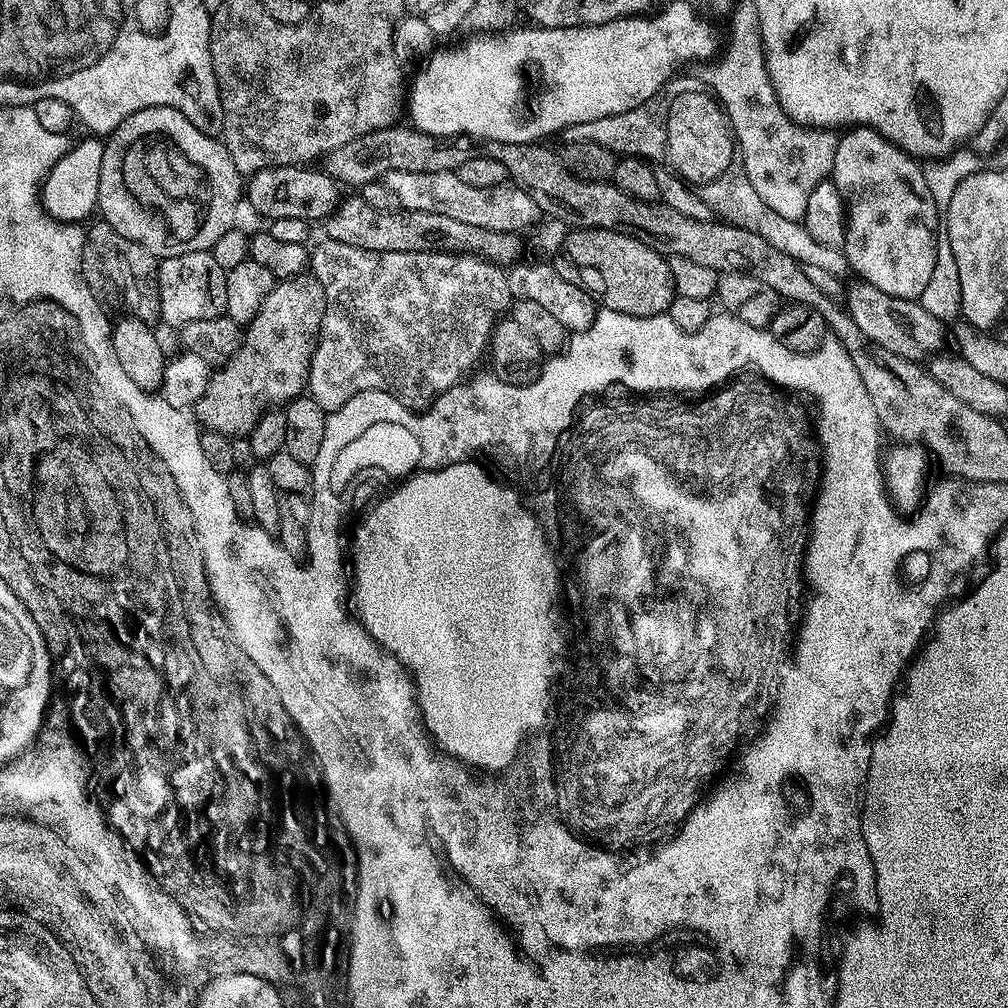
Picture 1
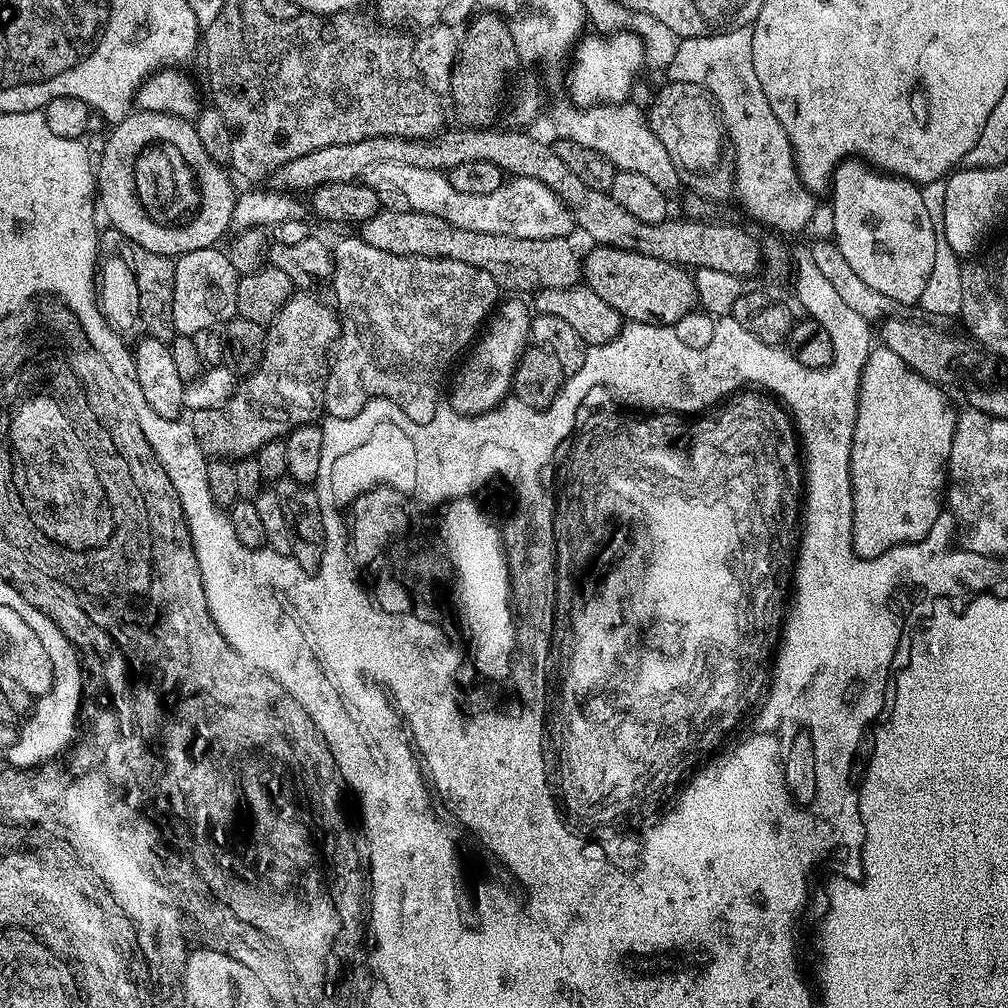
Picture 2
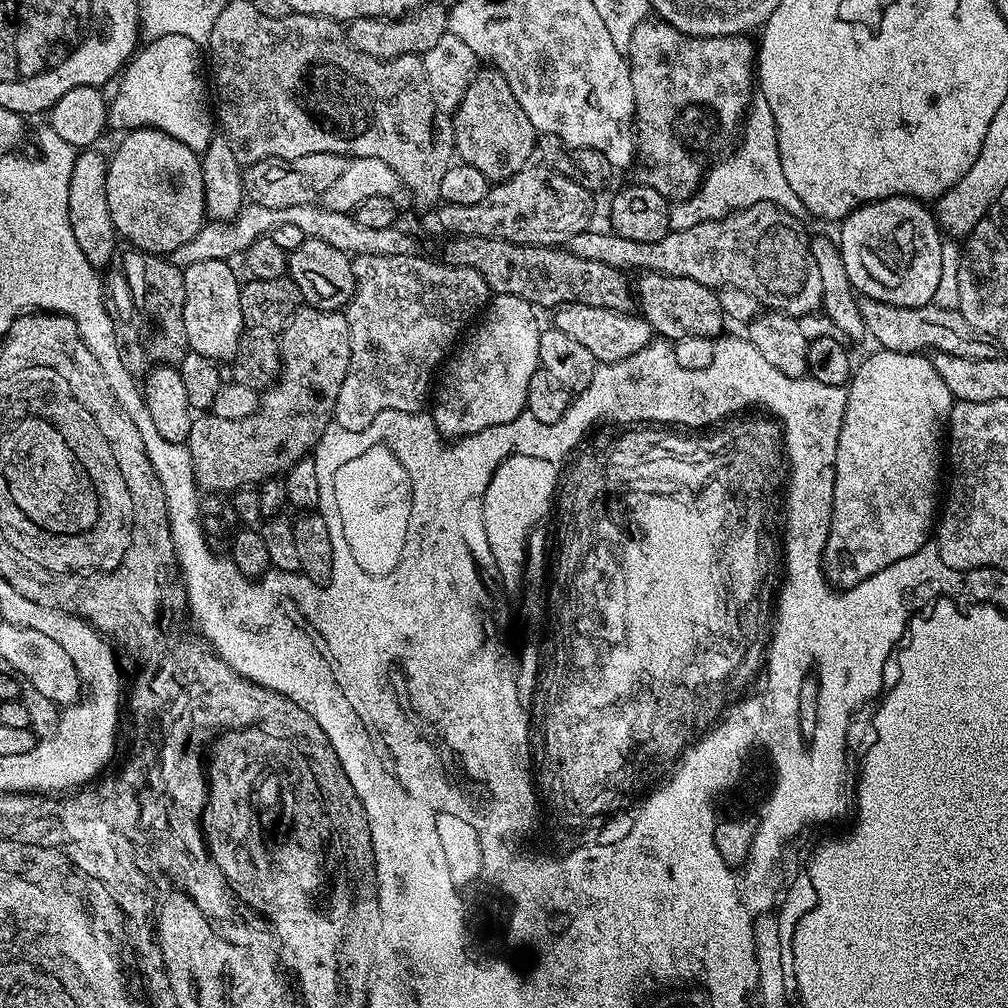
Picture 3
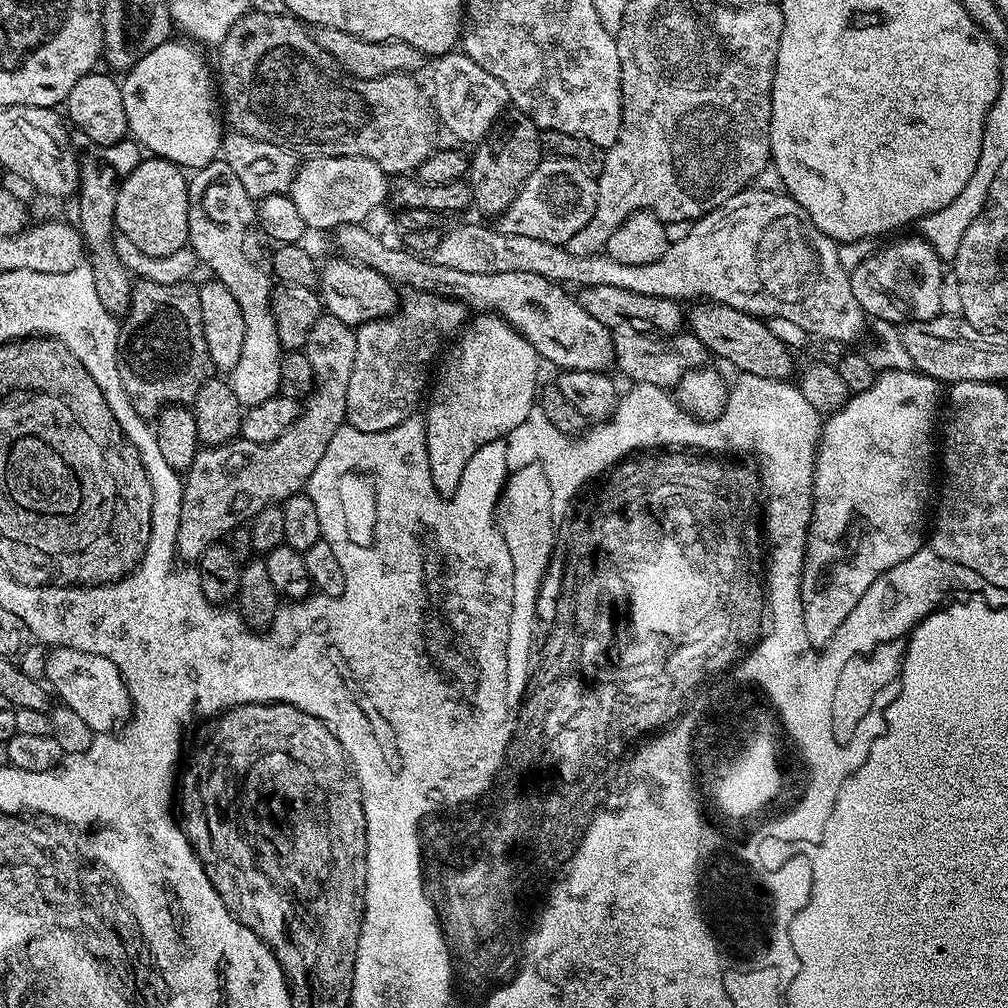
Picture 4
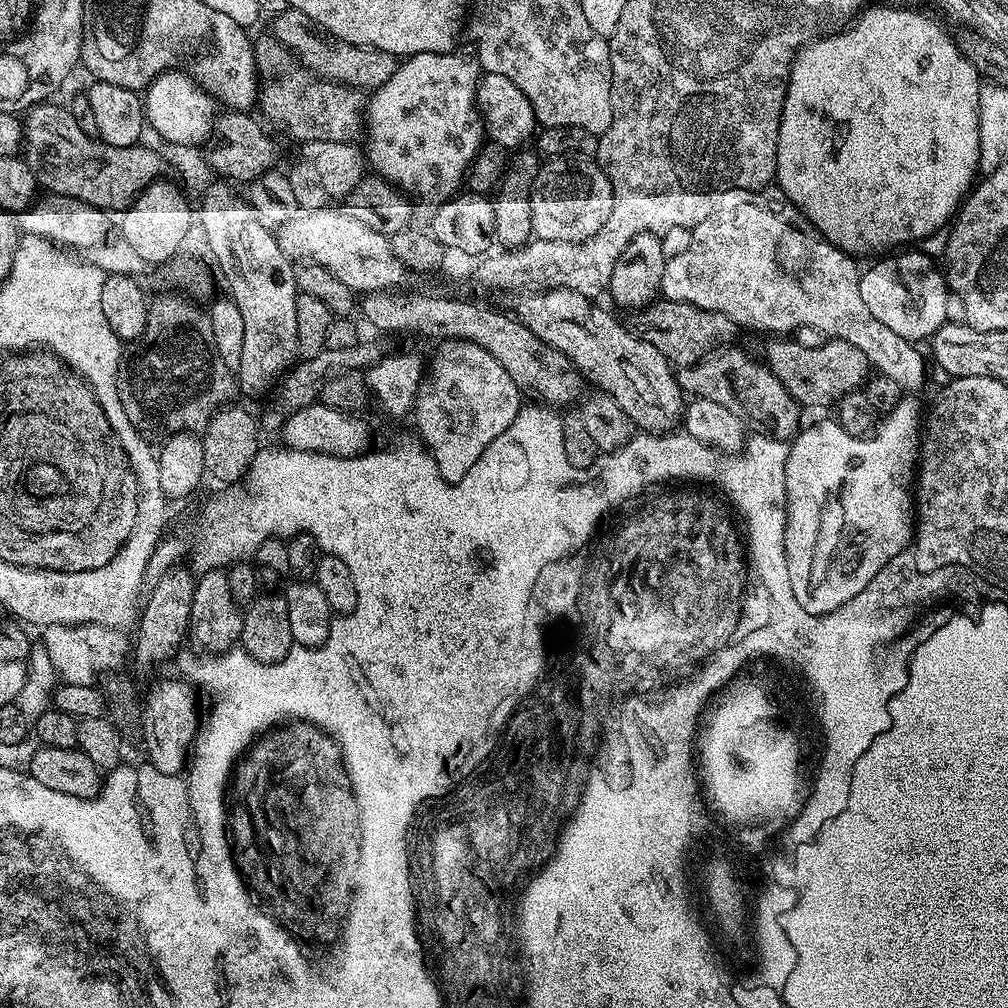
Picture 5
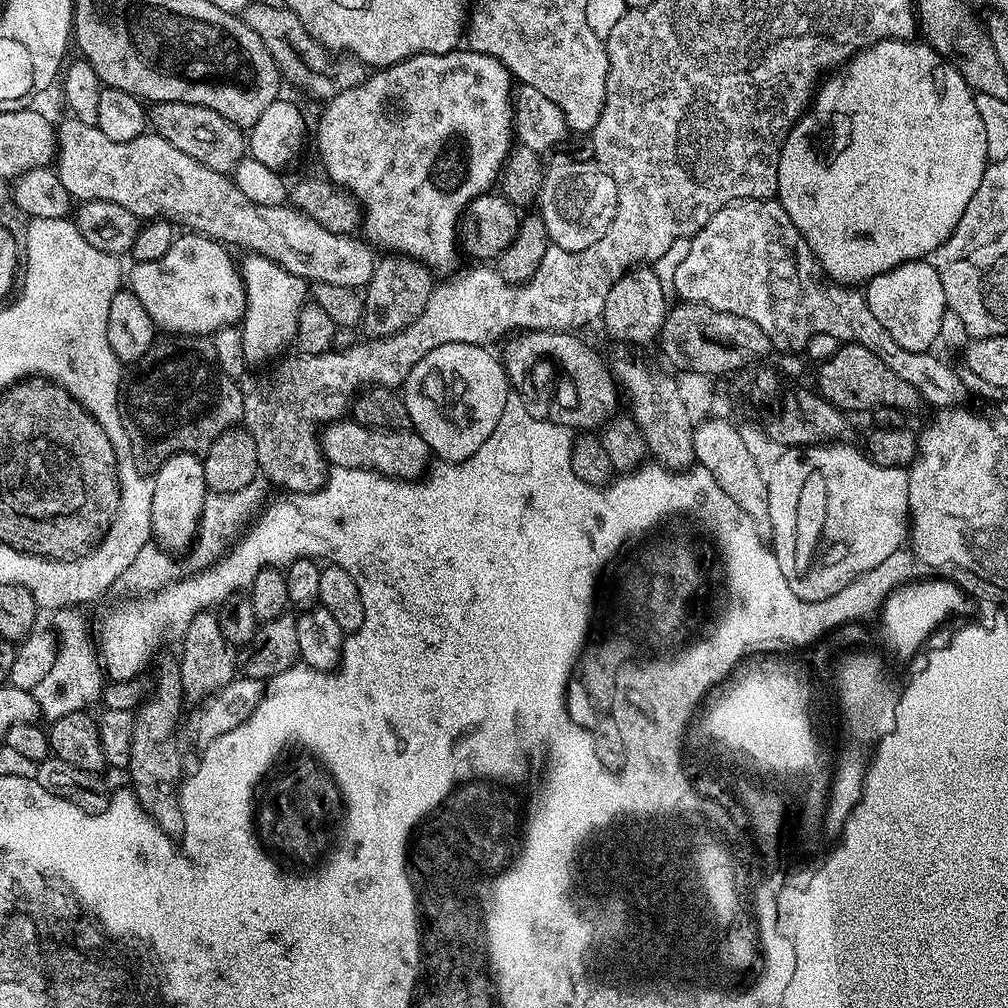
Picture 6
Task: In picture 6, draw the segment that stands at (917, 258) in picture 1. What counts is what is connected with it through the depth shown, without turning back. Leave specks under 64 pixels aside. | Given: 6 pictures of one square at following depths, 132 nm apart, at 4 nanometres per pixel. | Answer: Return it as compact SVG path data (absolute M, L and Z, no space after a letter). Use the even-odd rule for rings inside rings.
M927 259L911 260L894 270L878 274L866 285L866 295L874 318L882 322L886 334L906 350L929 351L940 339L942 314L947 309L946 294L942 290L942 278Z

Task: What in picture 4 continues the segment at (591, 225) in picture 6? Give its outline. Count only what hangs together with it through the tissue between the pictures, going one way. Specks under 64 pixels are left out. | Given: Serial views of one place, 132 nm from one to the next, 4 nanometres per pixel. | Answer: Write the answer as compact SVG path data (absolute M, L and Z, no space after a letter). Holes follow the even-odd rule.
M576 158L541 159L539 166L530 174L530 178L526 178L526 182L518 190L514 202L510 202L508 209L498 217L499 231L506 234L522 234L522 238L538 238L542 242L551 244L567 245L568 240L574 238L574 234L578 234L578 230L582 230L586 222L590 222L598 202L596 176L588 173L580 164L583 163Z

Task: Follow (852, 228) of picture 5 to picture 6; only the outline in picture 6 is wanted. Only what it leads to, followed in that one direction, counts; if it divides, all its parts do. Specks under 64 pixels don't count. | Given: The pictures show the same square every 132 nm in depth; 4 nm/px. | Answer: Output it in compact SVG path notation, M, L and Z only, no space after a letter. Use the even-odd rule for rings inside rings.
M883 40L870 46L865 52L859 52L839 70L833 71L819 85L808 111L790 130L780 151L776 196L786 214L790 214L790 222L794 222L802 238L806 238L810 250L820 263L823 275L829 281L845 286L864 286L878 274L936 252L938 246L942 246L946 238L954 234L954 226L958 226L962 214L968 211L969 202L976 199L978 182L982 182L982 174L989 166L986 130L982 127L976 98L968 87L966 78L955 64L939 56L936 49L931 48L927 42L916 43L912 40Z

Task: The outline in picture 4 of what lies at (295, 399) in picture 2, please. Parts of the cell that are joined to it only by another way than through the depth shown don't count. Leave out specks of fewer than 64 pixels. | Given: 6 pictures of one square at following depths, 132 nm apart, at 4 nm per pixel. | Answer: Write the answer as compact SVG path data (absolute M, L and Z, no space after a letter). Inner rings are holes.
M327 314L321 315L314 326L306 345L306 359L312 368L313 377L318 381L316 393L302 404L302 411L293 420L292 425L274 442L259 444L243 438L201 447L194 462L183 477L184 488L180 499L180 525L176 539L176 555L181 561L199 561L206 546L223 541L233 528L251 521L264 508L271 508L289 500L291 496L303 493L308 487L308 479L322 459L326 446L340 427L346 423L346 389L344 388L344 328L346 322Z

